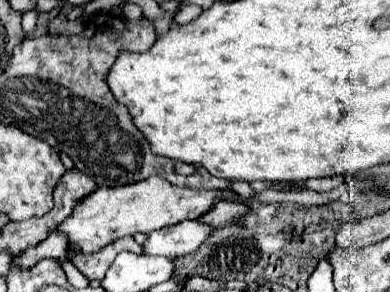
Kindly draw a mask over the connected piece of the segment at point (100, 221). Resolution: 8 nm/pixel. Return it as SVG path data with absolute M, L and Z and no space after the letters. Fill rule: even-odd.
M150 177L150 179L144 179L140 183L130 183L130 185L122 185L122 187L96 187L90 195L86 195L84 199L80 199L74 205L72 213L66 217L66 221L62 221L56 227L56 231L64 233L68 237L66 259L70 259L68 253L72 253L72 251L82 253L82 255L92 255L92 253L100 251L104 245L108 245L120 237L134 235L134 233L150 233L154 229L162 229L166 225L174 225L174 223L180 223L184 219L198 219L210 207L212 207L212 191L174 187L168 181L164 181L162 177Z

